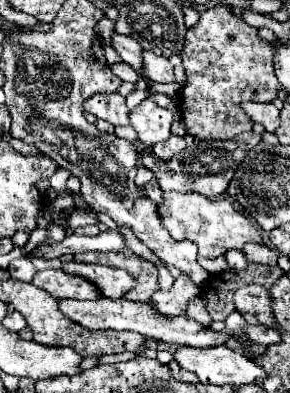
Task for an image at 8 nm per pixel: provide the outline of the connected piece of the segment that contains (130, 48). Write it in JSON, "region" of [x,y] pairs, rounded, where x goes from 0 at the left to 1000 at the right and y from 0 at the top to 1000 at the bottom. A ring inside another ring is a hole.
{"region":[[[393,79],[379,94],[379,115],[400,125],[421,155],[455,165],[476,181],[476,191],[490,191],[490,120],[476,115],[476,104]]]}

